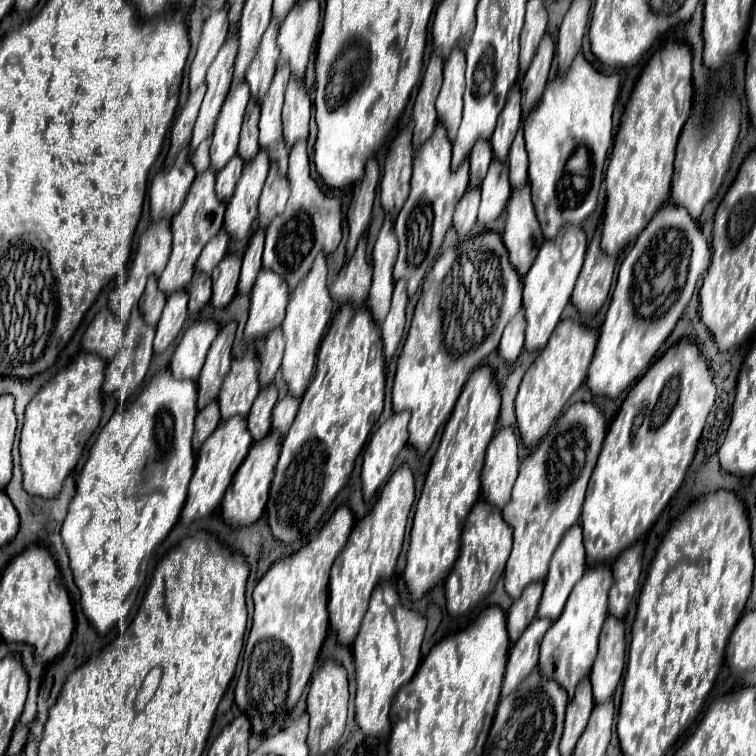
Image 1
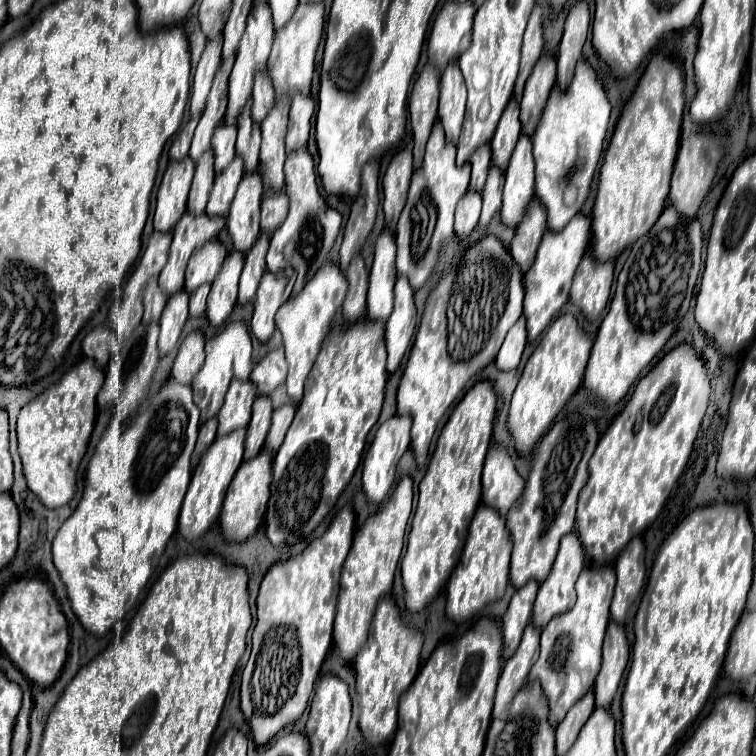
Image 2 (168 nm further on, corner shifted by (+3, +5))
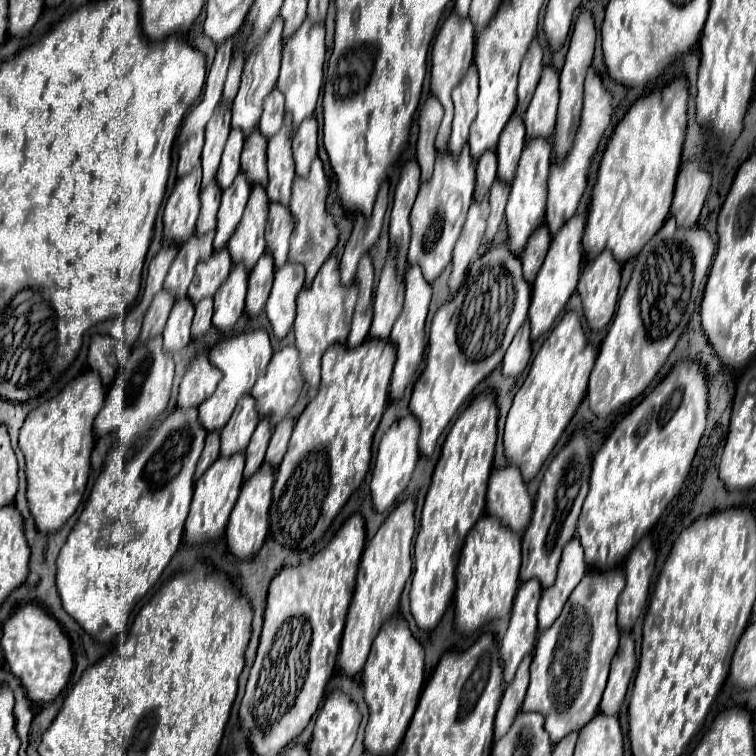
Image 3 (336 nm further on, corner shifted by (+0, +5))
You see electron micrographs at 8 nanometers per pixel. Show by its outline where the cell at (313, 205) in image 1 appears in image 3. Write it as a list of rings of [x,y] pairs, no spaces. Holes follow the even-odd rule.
[[[320,158],[312,162],[312,170],[308,178],[294,178],[292,186],[292,200],[290,200],[290,212],[294,218],[294,232],[290,240],[290,262],[300,262],[306,266],[306,286],[312,284],[314,276],[330,256],[332,248],[338,242],[338,228],[334,224],[334,218],[326,210],[326,198],[328,198],[328,180],[322,168]]]

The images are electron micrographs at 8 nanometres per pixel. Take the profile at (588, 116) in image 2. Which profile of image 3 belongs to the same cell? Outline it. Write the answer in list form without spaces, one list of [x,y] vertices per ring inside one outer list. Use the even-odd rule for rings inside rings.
[[[590,68],[590,74],[586,76],[586,94],[584,94],[584,110],[582,110],[582,122],[578,128],[578,134],[574,138],[574,146],[570,150],[570,154],[566,156],[564,162],[556,162],[552,160],[552,168],[550,168],[550,178],[548,178],[548,206],[546,206],[546,224],[550,234],[554,236],[576,212],[578,202],[586,190],[586,176],[588,176],[588,168],[592,162],[592,156],[600,144],[600,138],[610,122],[610,114],[612,114],[612,106],[610,106],[610,94],[606,92],[606,88],[602,86],[600,76],[594,72],[594,68]]]

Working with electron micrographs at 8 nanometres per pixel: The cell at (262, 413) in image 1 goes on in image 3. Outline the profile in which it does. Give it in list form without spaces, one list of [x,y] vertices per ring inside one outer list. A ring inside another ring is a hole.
[[[262,418],[256,426],[256,432],[252,434],[248,448],[246,448],[246,470],[244,470],[246,478],[244,480],[248,480],[262,466],[270,436],[272,436],[272,426],[270,426],[270,422],[266,422],[266,418]]]

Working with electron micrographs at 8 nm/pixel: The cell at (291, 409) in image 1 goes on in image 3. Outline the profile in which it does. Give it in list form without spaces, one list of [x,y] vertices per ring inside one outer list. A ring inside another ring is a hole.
[[[286,418],[274,428],[274,434],[272,434],[272,440],[270,440],[270,446],[268,446],[268,452],[266,452],[266,462],[272,468],[278,468],[282,458],[284,458],[292,428],[294,428],[294,418]]]

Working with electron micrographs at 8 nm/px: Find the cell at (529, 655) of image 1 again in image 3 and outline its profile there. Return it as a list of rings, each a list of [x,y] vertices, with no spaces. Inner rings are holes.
[[[532,658],[522,660],[522,666],[518,668],[514,682],[510,682],[510,686],[506,686],[506,690],[504,690],[504,696],[502,696],[498,714],[496,714],[494,740],[502,738],[510,730],[516,714],[522,708],[522,702],[524,702],[524,696],[528,690],[528,680],[530,680],[530,662],[532,662]]]

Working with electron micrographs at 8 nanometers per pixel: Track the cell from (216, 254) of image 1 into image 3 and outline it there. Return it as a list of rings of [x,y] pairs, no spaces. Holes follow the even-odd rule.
[[[226,248],[214,252],[214,258],[210,258],[210,262],[200,262],[194,282],[190,284],[188,290],[190,300],[196,304],[206,296],[214,296],[216,290],[222,286],[222,282],[228,278],[230,268],[232,268],[232,258]]]

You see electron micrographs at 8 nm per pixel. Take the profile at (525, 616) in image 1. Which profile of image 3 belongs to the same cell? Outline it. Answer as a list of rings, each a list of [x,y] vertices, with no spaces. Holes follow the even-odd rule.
[[[528,580],[518,588],[510,626],[500,644],[500,660],[504,664],[504,684],[512,682],[522,658],[534,652],[536,634],[538,634],[536,610],[538,610],[540,594],[542,594],[542,586],[538,580]]]

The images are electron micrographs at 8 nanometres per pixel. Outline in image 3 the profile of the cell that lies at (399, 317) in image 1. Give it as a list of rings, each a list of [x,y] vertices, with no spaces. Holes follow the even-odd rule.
[[[412,266],[406,272],[404,284],[406,284],[404,308],[402,308],[402,314],[398,316],[398,320],[396,320],[396,324],[392,328],[392,334],[390,334],[390,342],[396,348],[396,366],[394,366],[392,384],[390,384],[390,398],[392,400],[400,400],[404,396],[404,390],[406,390],[410,378],[416,374],[418,366],[424,360],[424,350],[426,350],[426,332],[424,332],[424,326],[426,326],[428,306],[430,306],[430,298],[432,298],[432,286],[422,276],[420,266]]]

